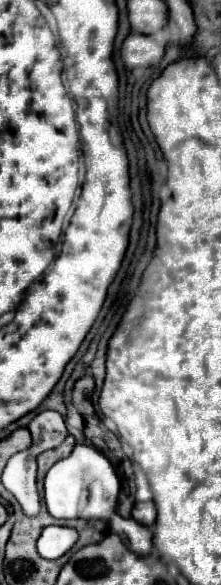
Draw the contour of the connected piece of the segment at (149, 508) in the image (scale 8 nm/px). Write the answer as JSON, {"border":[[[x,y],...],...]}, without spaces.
{"border":[[[148,500],[148,502],[138,502],[132,510],[132,518],[138,520],[138,524],[144,524],[144,526],[152,526],[156,522],[156,508],[154,508],[154,502]]]}

